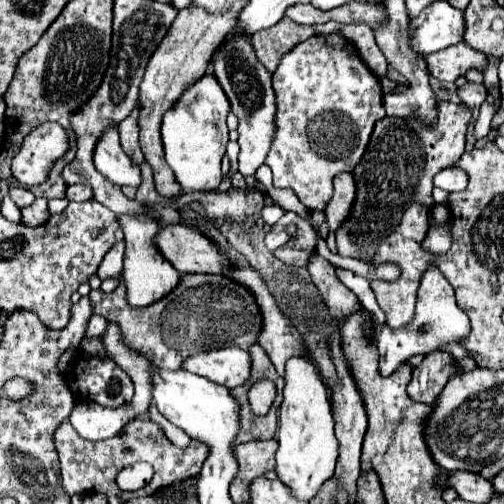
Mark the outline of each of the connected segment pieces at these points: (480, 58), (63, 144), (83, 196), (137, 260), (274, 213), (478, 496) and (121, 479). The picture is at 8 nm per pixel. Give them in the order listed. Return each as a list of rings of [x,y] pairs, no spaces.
[[[465,43],[451,45],[439,53],[431,53],[425,57],[429,73],[441,83],[453,83],[457,77],[465,75],[467,69],[477,67],[485,69],[487,57]]]
[[[43,123],[39,125],[37,129],[33,129],[25,139],[23,139],[23,145],[19,149],[19,153],[11,159],[11,173],[13,177],[23,183],[25,187],[31,187],[31,185],[39,185],[43,181],[47,181],[53,165],[65,157],[69,151],[69,137],[67,137],[67,131],[59,125],[59,123]]]
[[[77,183],[77,185],[69,185],[67,187],[67,199],[69,201],[89,201],[91,197],[93,197],[93,193],[91,193],[89,185]]]
[[[121,215],[119,223],[123,227],[125,245],[127,245],[125,259],[123,259],[123,273],[121,273],[121,281],[127,289],[127,303],[131,307],[153,305],[155,301],[163,299],[165,293],[171,293],[171,289],[175,289],[175,285],[179,285],[183,275],[179,271],[175,271],[175,267],[167,259],[163,259],[163,255],[155,249],[153,237],[161,229],[161,225],[153,217],[147,217],[147,215],[145,217]]]
[[[271,203],[271,205],[267,205],[263,211],[261,211],[261,217],[263,217],[263,221],[267,223],[267,225],[275,225],[279,219],[281,219],[281,215],[283,215],[283,207],[279,207],[277,203]]]
[[[471,471],[447,473],[447,479],[443,481],[441,487],[445,489],[453,487],[463,501],[473,501],[473,503],[487,503],[493,495],[493,485],[485,481],[479,473]]]
[[[135,463],[125,467],[119,475],[117,475],[117,485],[121,487],[121,491],[137,491],[143,489],[153,477],[153,469],[147,463]]]

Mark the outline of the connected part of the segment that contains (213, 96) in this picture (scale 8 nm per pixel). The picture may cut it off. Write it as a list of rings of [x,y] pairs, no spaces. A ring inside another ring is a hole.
[[[207,73],[165,113],[161,125],[165,157],[183,191],[213,191],[221,183],[221,159],[229,141],[229,129],[225,123],[229,109],[227,95],[223,93],[219,81]]]

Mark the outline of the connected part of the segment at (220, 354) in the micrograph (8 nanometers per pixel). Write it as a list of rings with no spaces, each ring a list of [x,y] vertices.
[[[237,347],[213,349],[187,357],[187,361],[183,361],[183,369],[231,389],[247,381],[251,359],[247,351]]]

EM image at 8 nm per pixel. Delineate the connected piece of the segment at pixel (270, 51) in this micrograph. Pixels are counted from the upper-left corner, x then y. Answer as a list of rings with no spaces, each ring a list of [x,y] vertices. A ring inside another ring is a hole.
[[[285,17],[265,29],[265,49],[255,49],[255,55],[259,57],[259,61],[265,65],[265,69],[269,73],[273,73],[281,61],[281,57],[291,51],[295,45],[299,45],[301,41],[313,37],[313,35],[331,35],[331,33],[345,33],[345,25],[337,23],[337,21],[327,21],[323,25],[299,25],[293,21],[287,21]]]

